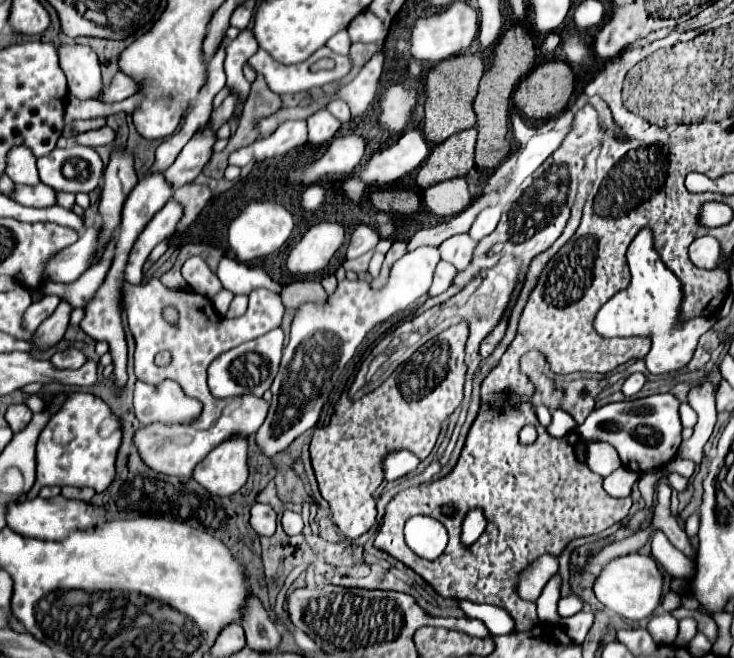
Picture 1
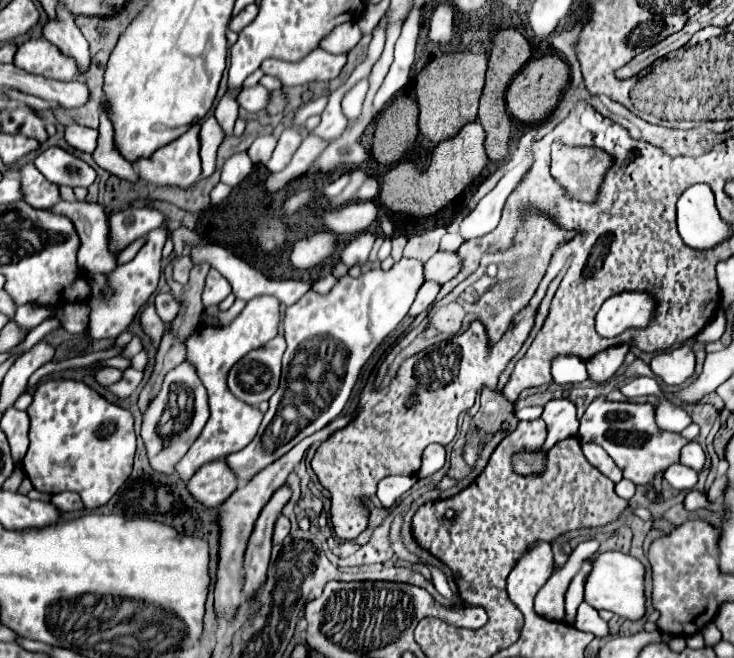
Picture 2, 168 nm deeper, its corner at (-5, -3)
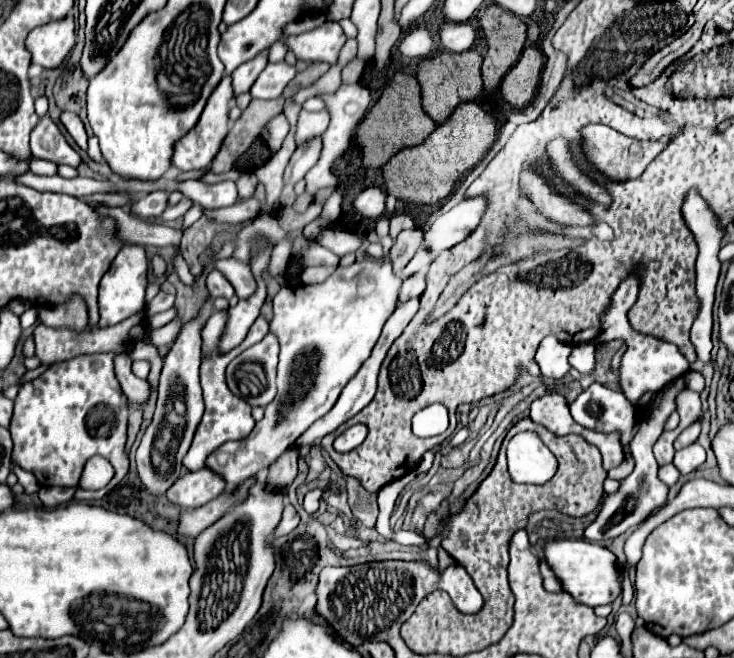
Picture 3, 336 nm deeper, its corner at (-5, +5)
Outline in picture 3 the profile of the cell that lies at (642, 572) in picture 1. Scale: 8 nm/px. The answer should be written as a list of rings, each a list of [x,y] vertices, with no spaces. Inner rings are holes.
[[[555,540],[545,546],[545,560],[555,570],[557,578],[563,582],[563,588],[585,606],[611,604],[623,592],[623,574],[617,566],[617,556],[599,544],[587,540]]]

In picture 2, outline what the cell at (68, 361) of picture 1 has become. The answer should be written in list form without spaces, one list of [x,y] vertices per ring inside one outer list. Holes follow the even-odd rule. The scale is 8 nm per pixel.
[[[99,368],[99,370],[95,370],[95,376],[97,376],[97,382],[111,386],[123,378],[123,372],[117,368]]]

